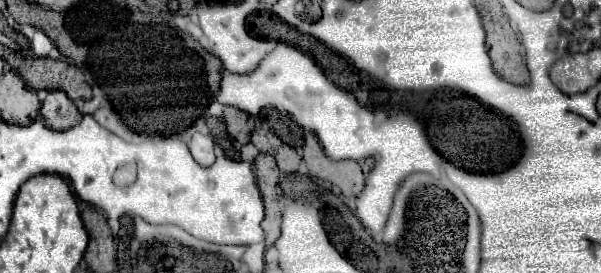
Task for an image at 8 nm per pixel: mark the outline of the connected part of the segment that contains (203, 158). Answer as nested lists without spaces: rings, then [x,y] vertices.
[[[194,133],[188,147],[190,147],[192,157],[194,157],[202,167],[208,167],[208,165],[214,163],[214,141],[212,141],[210,135]]]

